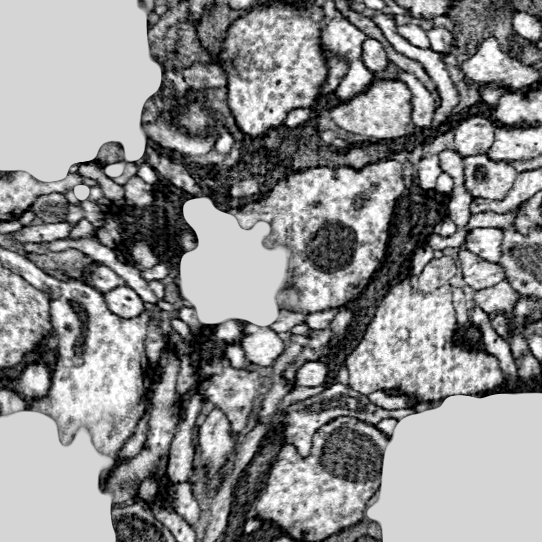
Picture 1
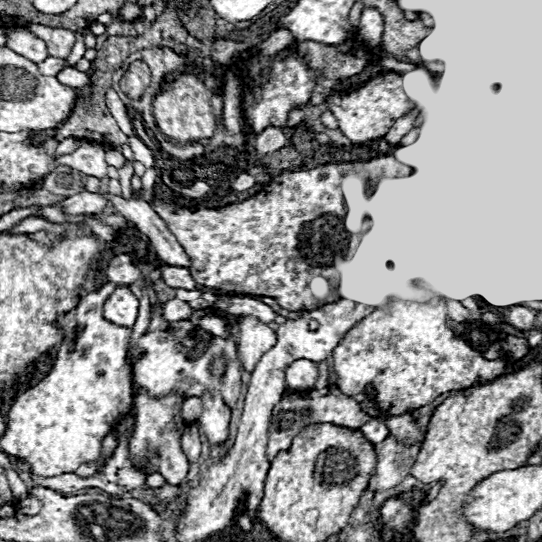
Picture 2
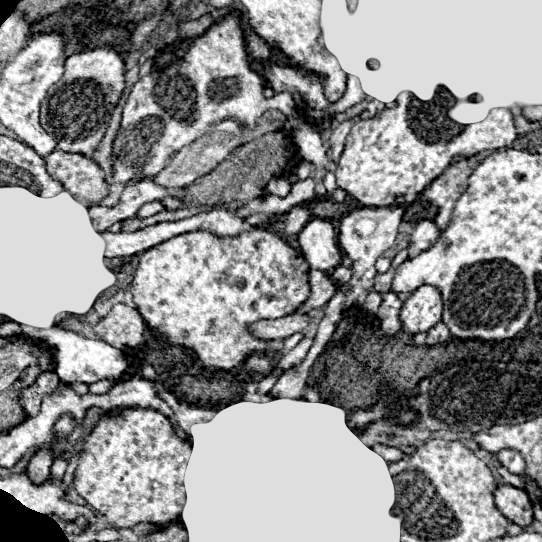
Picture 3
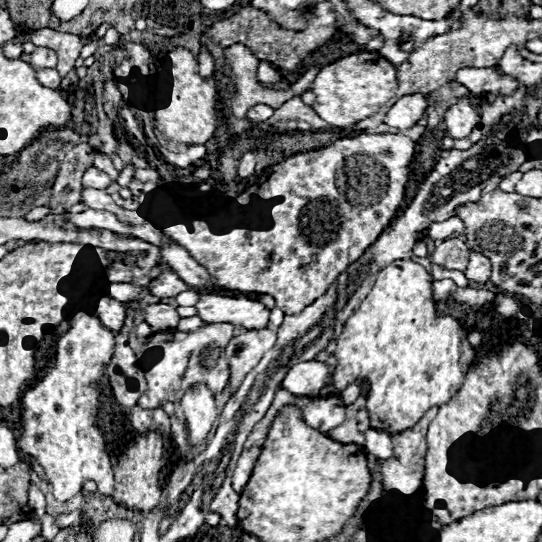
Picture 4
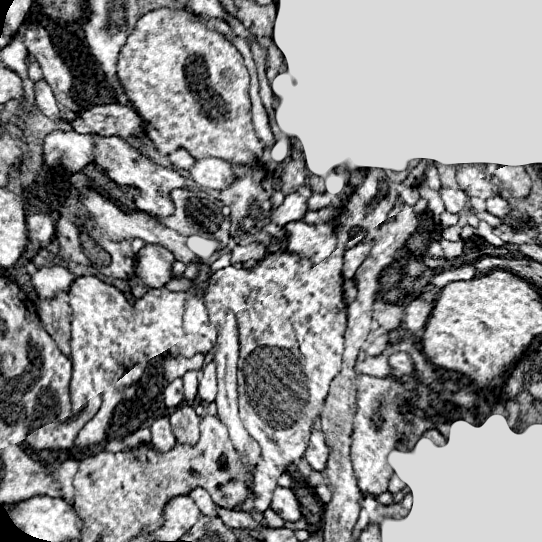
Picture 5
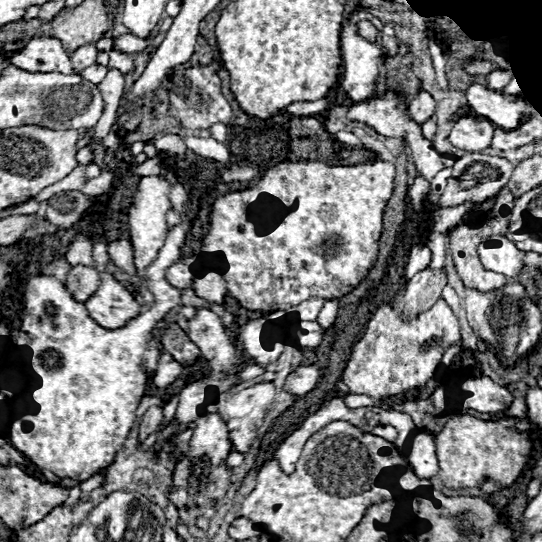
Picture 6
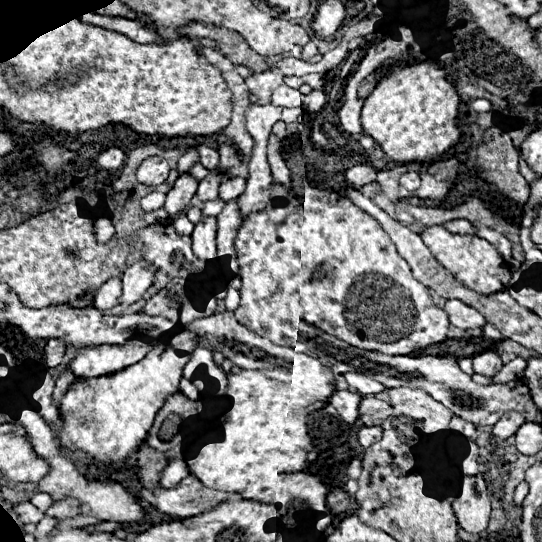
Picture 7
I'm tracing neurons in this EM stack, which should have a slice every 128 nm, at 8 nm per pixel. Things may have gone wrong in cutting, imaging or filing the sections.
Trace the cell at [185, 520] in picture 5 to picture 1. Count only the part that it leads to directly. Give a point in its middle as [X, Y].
[528, 182]

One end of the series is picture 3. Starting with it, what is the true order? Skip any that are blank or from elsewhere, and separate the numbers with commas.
3, 6, 1, 2, 4, 7, 5

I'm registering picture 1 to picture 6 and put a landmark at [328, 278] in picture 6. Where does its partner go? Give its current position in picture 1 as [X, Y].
[331, 284]

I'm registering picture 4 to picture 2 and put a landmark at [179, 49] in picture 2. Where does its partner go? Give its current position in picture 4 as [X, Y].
[170, 46]

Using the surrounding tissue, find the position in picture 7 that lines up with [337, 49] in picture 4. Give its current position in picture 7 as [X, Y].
[499, 235]

